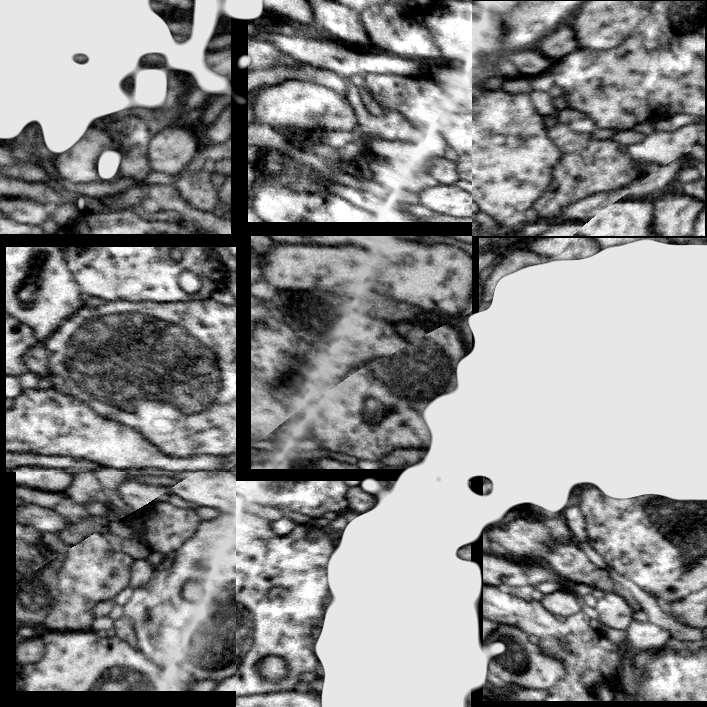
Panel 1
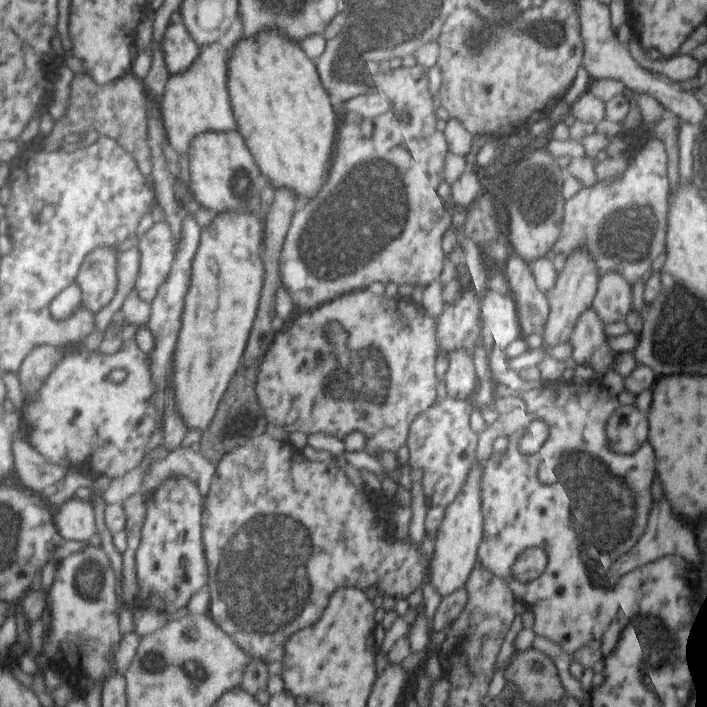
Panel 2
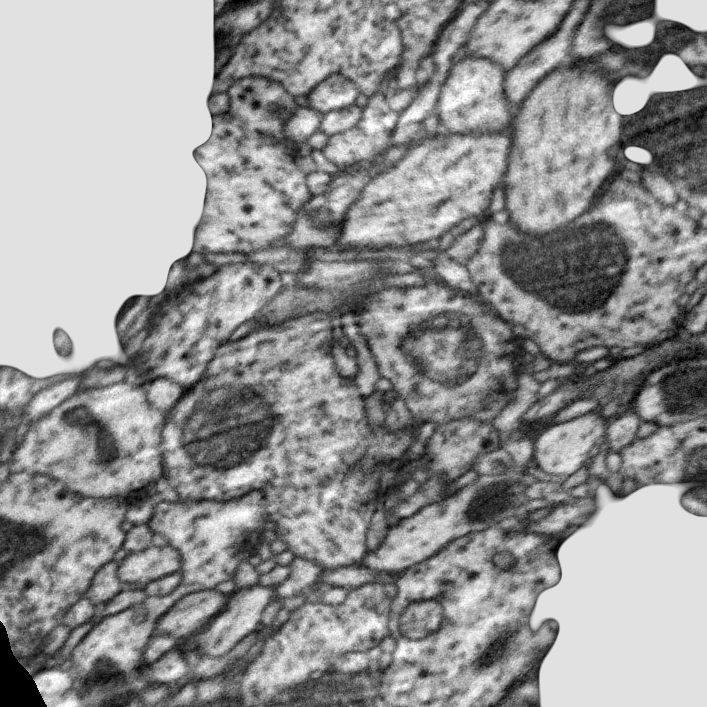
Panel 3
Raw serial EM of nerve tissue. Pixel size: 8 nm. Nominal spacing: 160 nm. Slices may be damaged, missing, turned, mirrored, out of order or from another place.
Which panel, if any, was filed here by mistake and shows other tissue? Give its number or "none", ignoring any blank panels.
none

